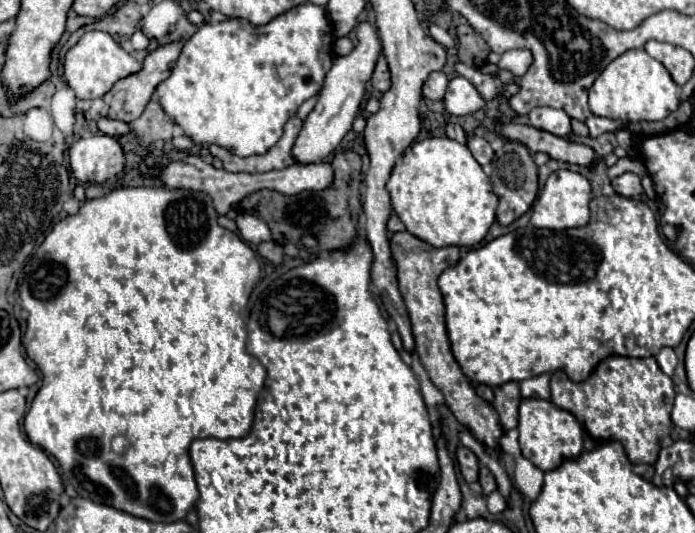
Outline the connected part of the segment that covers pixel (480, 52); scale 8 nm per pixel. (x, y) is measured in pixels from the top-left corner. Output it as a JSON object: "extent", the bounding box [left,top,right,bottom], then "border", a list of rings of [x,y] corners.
{"extent":[457,24,491,66],"border":[[[463,24],[457,28],[457,40],[459,40],[459,60],[461,62],[473,66],[473,56],[487,60],[487,54],[491,52],[489,44],[469,24]]]}

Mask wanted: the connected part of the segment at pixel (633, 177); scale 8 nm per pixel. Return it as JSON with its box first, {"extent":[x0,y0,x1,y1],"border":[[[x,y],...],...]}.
{"extent":[611,172,643,198],"border":[[[625,172],[625,174],[617,176],[617,178],[613,178],[611,184],[613,184],[613,190],[617,194],[627,196],[627,198],[637,198],[643,192],[641,178],[637,174],[633,174],[633,172]]]}

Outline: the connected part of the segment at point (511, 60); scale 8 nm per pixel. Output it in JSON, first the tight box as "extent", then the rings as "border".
{"extent":[499,48,533,76],"border":[[[517,48],[517,50],[507,50],[507,52],[501,56],[501,60],[499,60],[499,68],[507,68],[507,70],[511,70],[513,74],[521,76],[521,74],[527,72],[532,61],[533,56],[529,50],[521,50],[521,48]]]}

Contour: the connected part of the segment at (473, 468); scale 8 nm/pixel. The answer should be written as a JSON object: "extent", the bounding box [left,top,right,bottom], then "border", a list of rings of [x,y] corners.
{"extent":[457,446,479,484],"border":[[[463,446],[457,448],[457,462],[459,462],[459,470],[461,470],[465,482],[467,484],[477,482],[477,472],[479,472],[477,456],[469,448],[463,448]]]}

